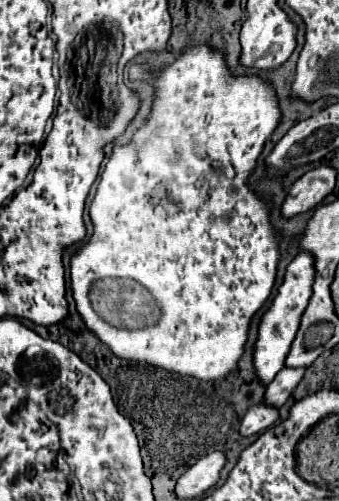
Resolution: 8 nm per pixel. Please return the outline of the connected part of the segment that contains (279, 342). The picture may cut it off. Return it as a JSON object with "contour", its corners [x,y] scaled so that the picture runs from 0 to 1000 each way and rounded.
{"contour":[[[891,499],[844,535],[844,551],[802,611],[767,639],[761,683],[749,691],[749,731],[773,766],[796,766],[808,750],[838,735],[844,707],[855,703],[855,683],[867,683],[867,667],[879,663],[879,643],[903,619],[903,603],[914,599],[914,579],[926,567],[926,511],[909,499]]]}

